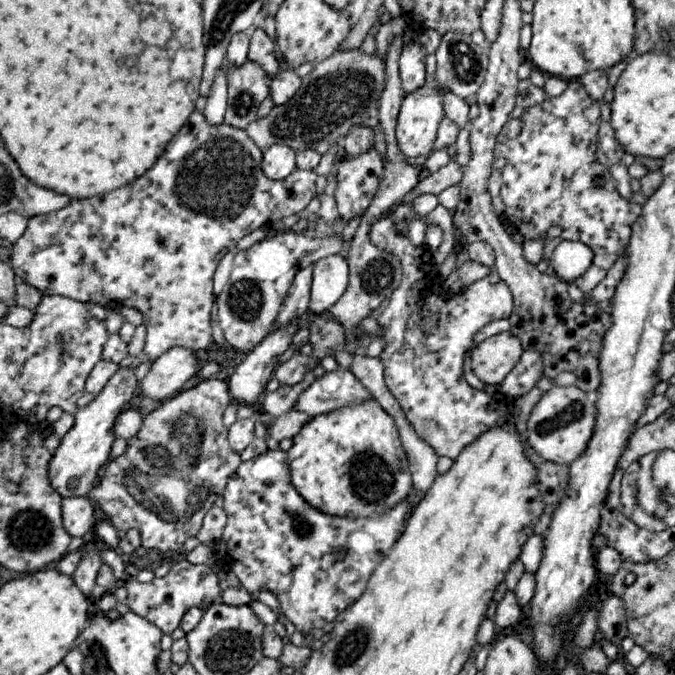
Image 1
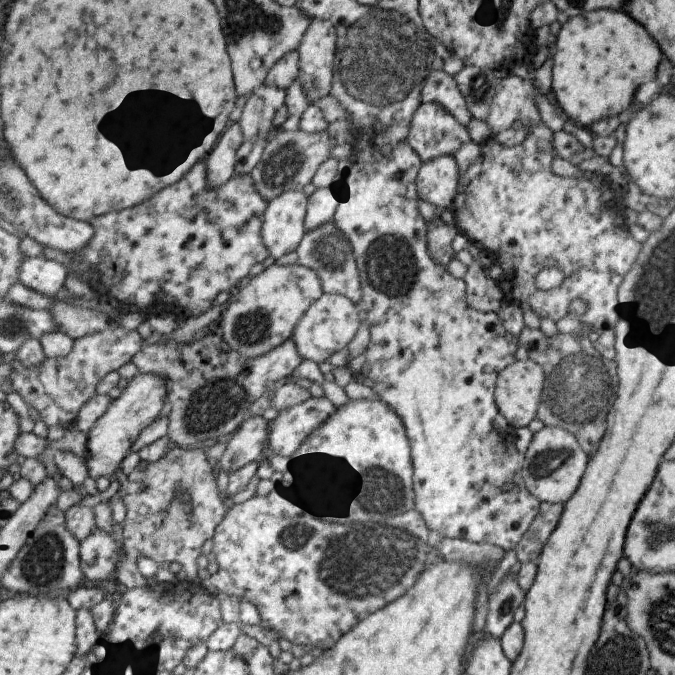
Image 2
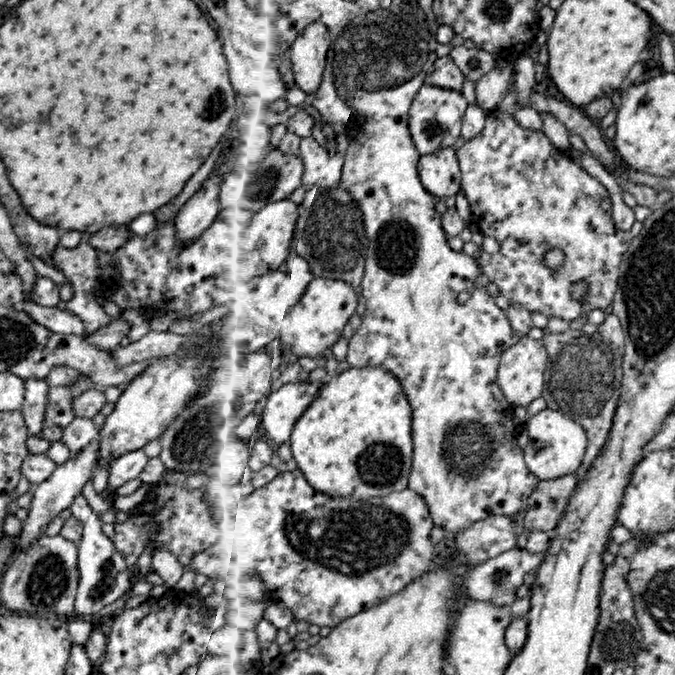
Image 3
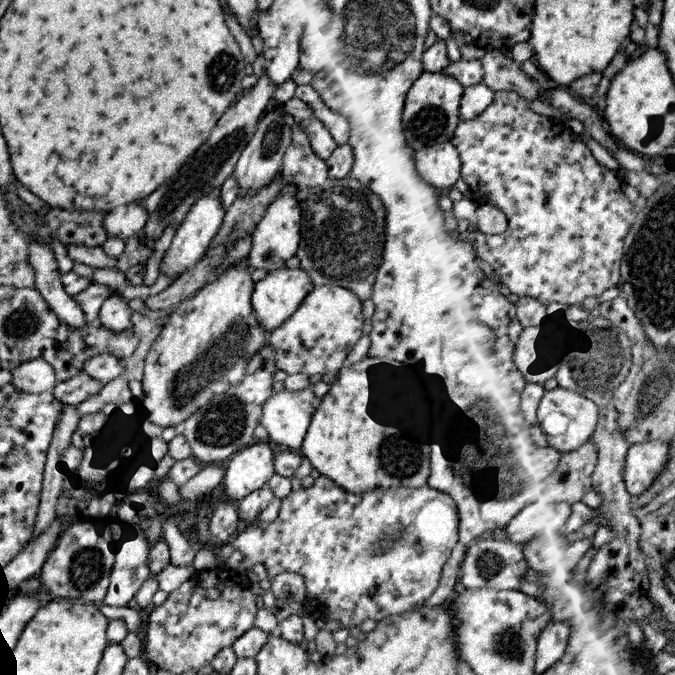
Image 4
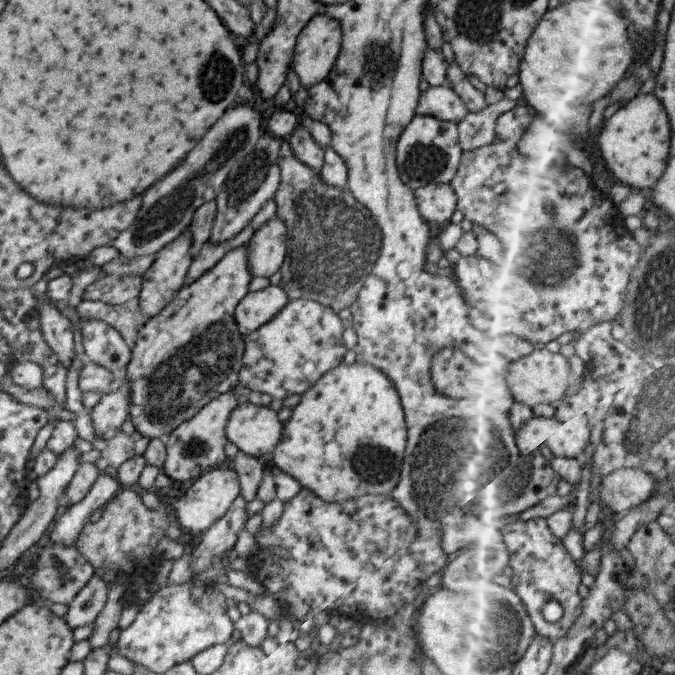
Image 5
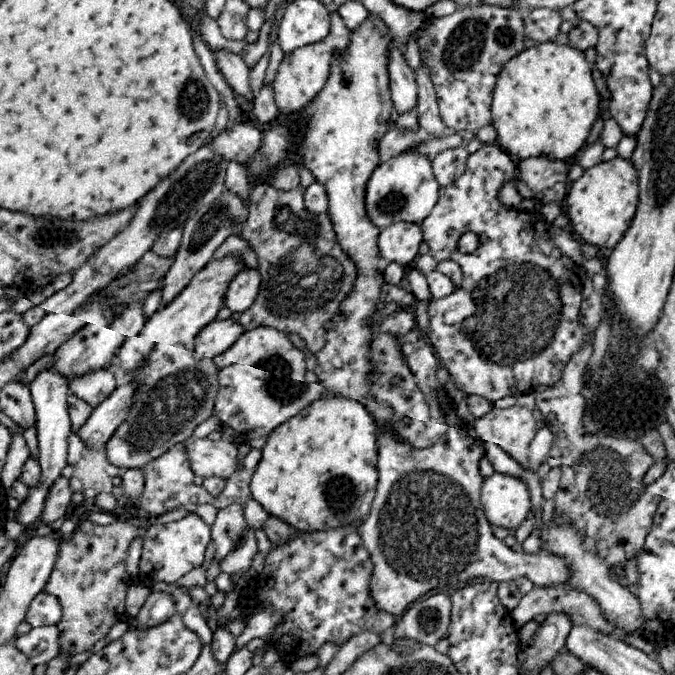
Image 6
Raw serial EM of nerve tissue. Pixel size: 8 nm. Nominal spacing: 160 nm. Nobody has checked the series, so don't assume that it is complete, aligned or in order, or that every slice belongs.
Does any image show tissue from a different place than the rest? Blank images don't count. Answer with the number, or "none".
none

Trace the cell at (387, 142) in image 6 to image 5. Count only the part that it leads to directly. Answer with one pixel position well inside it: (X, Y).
(442, 102)

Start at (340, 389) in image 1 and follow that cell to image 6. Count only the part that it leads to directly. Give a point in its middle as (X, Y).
(218, 459)

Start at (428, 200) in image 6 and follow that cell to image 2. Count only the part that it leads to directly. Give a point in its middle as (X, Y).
(434, 133)

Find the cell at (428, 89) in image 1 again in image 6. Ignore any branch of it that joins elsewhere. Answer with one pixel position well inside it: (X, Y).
(398, 243)

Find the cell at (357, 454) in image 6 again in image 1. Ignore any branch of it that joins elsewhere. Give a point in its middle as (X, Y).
(350, 463)

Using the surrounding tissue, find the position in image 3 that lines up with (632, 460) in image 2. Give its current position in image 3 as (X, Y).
(636, 442)

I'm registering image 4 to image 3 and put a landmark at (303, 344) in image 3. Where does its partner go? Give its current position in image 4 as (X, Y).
(319, 351)

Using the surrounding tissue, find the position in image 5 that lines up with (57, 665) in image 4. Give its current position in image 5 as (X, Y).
(24, 666)

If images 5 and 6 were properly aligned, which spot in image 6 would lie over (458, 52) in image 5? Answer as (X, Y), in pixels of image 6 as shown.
(437, 92)

